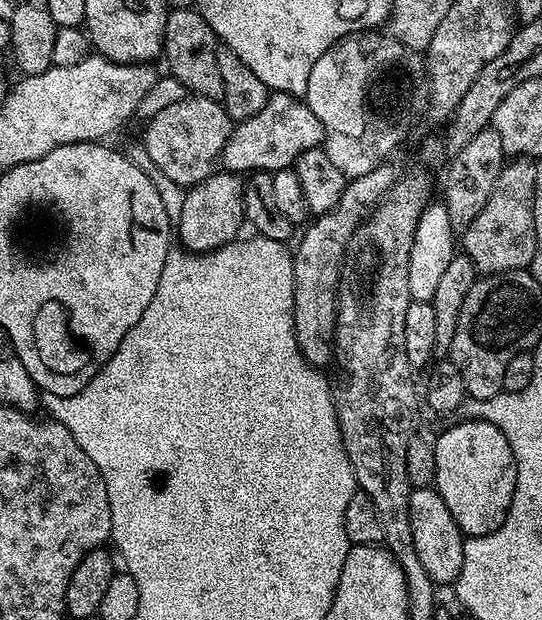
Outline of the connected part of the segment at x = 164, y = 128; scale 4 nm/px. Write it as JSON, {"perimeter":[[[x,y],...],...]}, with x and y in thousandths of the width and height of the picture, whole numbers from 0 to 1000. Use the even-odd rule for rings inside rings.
{"perimeter":[[[349,153],[321,171],[306,171],[284,190],[271,195],[273,206],[262,219],[269,248],[277,248],[284,268],[314,287],[314,294],[334,300],[369,297],[400,276],[413,250],[413,237],[424,221],[432,197],[417,184],[411,166],[402,161],[382,161],[376,155]]]}

